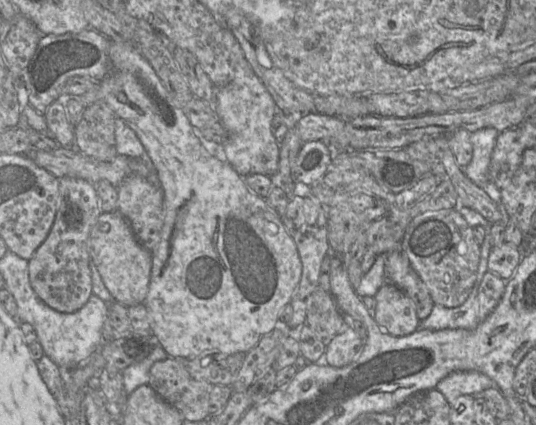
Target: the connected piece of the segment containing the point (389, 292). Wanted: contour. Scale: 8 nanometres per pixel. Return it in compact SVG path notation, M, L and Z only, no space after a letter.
M385 282L374 299L373 319L388 334L403 337L419 328L420 320L417 317L414 303L395 285Z

